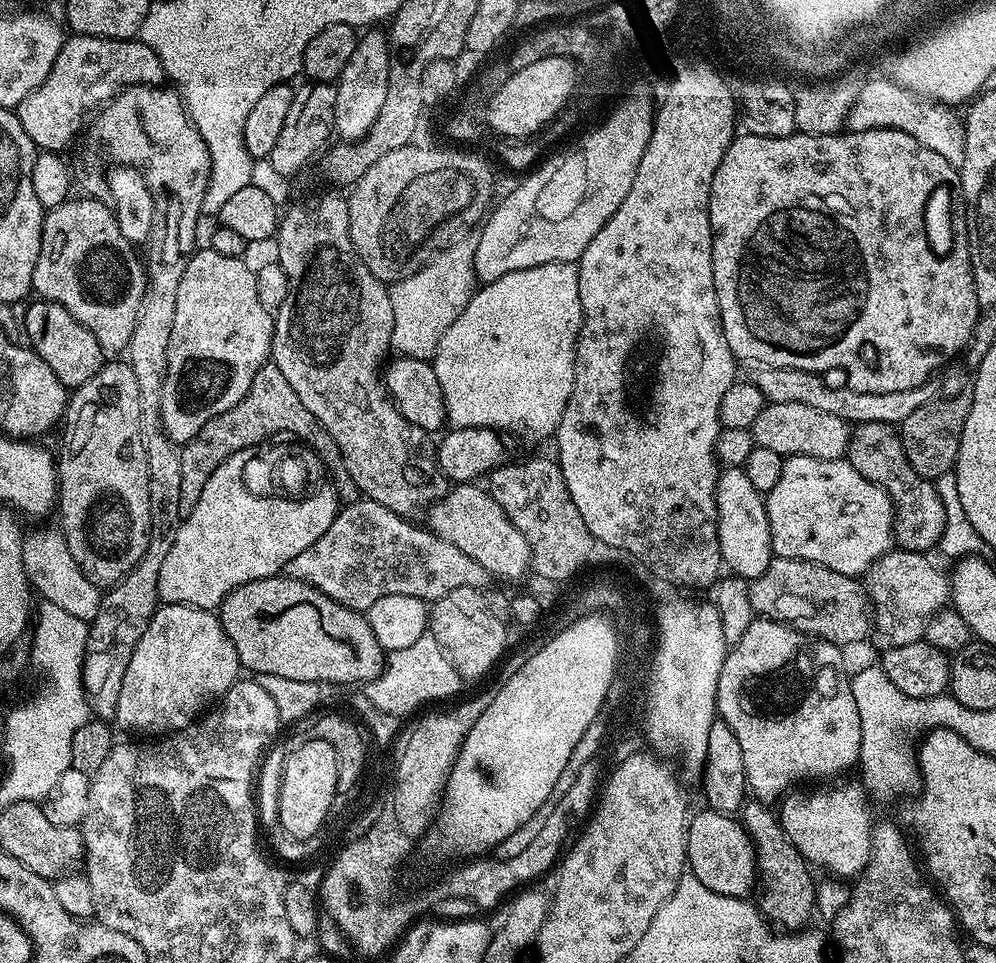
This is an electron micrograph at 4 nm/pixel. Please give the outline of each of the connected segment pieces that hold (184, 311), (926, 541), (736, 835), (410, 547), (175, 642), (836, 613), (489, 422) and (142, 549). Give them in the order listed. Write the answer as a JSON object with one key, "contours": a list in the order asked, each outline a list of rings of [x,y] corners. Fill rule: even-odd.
{"contours":[[[[211,246],[201,247],[193,252],[178,285],[178,306],[174,310],[174,330],[170,330],[170,346],[166,362],[166,376],[160,395],[160,417],[166,434],[175,444],[188,443],[210,418],[230,410],[250,390],[254,374],[263,364],[269,363],[272,355],[273,313],[262,306],[258,299],[256,273],[244,265],[241,258],[226,258],[218,254]]],[[[878,422],[859,425],[852,433],[846,459],[862,478],[877,484],[892,499],[895,543],[906,552],[931,553],[931,548],[939,545],[946,527],[946,510],[935,483],[925,480],[908,464],[897,429]]],[[[703,810],[691,817],[688,822],[688,850],[686,864],[691,875],[714,890],[714,894],[747,897],[754,888],[754,853],[744,831],[743,823],[735,815]]],[[[367,498],[343,505],[334,522],[330,522],[330,530],[289,562],[287,575],[317,588],[334,602],[363,613],[386,594],[410,594],[435,602],[450,594],[450,590],[489,587],[489,572],[478,566],[470,554],[462,554],[458,546],[438,538],[427,527],[415,528],[412,524],[415,523],[411,519]]],[[[189,604],[157,607],[150,618],[150,626],[146,626],[146,634],[138,638],[138,646],[134,646],[134,654],[130,654],[126,674],[122,678],[122,694],[118,694],[115,723],[120,723],[124,728],[133,728],[136,732],[174,733],[193,723],[209,705],[219,701],[230,690],[230,686],[236,683],[241,672],[234,642],[230,642],[222,630],[219,615],[215,611],[192,608]]],[[[773,559],[769,568],[751,581],[748,597],[757,617],[789,624],[832,644],[856,644],[867,636],[869,639],[874,628],[874,613],[865,585],[857,577],[838,574],[814,562]]],[[[575,263],[543,264],[530,270],[514,270],[494,282],[477,287],[470,302],[442,334],[430,363],[442,386],[446,420],[455,428],[490,428],[529,432],[551,437],[574,390],[576,339],[582,326],[582,302],[578,298]]],[[[126,362],[120,364],[105,363],[104,367],[90,378],[81,388],[75,389],[71,393],[67,409],[64,413],[62,429],[64,428],[64,441],[60,444],[60,456],[58,452],[58,463],[56,466],[56,475],[58,477],[58,513],[60,512],[60,521],[58,527],[66,538],[66,546],[70,546],[70,554],[74,554],[74,562],[90,578],[92,584],[97,584],[101,590],[107,590],[113,584],[117,584],[146,554],[148,545],[148,532],[152,529],[152,515],[150,514],[150,490],[148,489],[148,479],[146,478],[146,450],[142,446],[142,434],[140,433],[140,399],[138,398],[138,382],[134,379],[134,370]]]]}

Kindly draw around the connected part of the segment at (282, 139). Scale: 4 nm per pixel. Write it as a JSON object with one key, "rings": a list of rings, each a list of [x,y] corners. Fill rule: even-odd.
{"rings":[[[304,82],[292,94],[290,114],[286,114],[286,123],[278,134],[278,142],[274,142],[274,150],[266,158],[272,168],[280,176],[292,176],[300,172],[308,164],[308,159],[329,143],[328,135],[333,135],[336,126],[336,90],[332,84]]]}

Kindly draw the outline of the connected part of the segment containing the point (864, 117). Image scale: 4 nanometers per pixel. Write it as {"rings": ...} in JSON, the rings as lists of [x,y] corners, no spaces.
{"rings":[[[872,80],[861,87],[854,106],[848,112],[847,127],[854,132],[865,132],[871,128],[897,128],[918,138],[918,142],[934,150],[934,154],[942,154],[946,162],[954,166],[963,164],[964,120],[956,117],[949,105],[918,96],[895,82],[885,80]]]}

